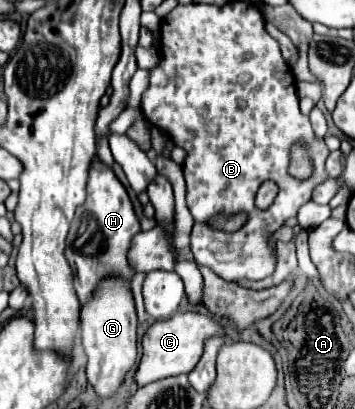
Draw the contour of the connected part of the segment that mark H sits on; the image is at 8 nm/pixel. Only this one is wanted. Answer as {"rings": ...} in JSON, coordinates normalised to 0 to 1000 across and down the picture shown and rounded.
{"rings":[[[285,391],[256,396],[251,411],[256,416],[245,435],[245,484],[228,504],[217,504],[211,533],[200,543],[200,557],[183,587],[189,597],[183,631],[200,645],[206,694],[211,694],[211,714],[228,743],[245,738],[245,729],[279,694],[279,685],[307,670],[346,675],[363,689],[363,680],[380,665],[363,655],[358,611],[363,611],[369,582],[397,562],[380,513],[369,504],[369,489],[358,479],[358,465],[330,440],[318,416]]]}

